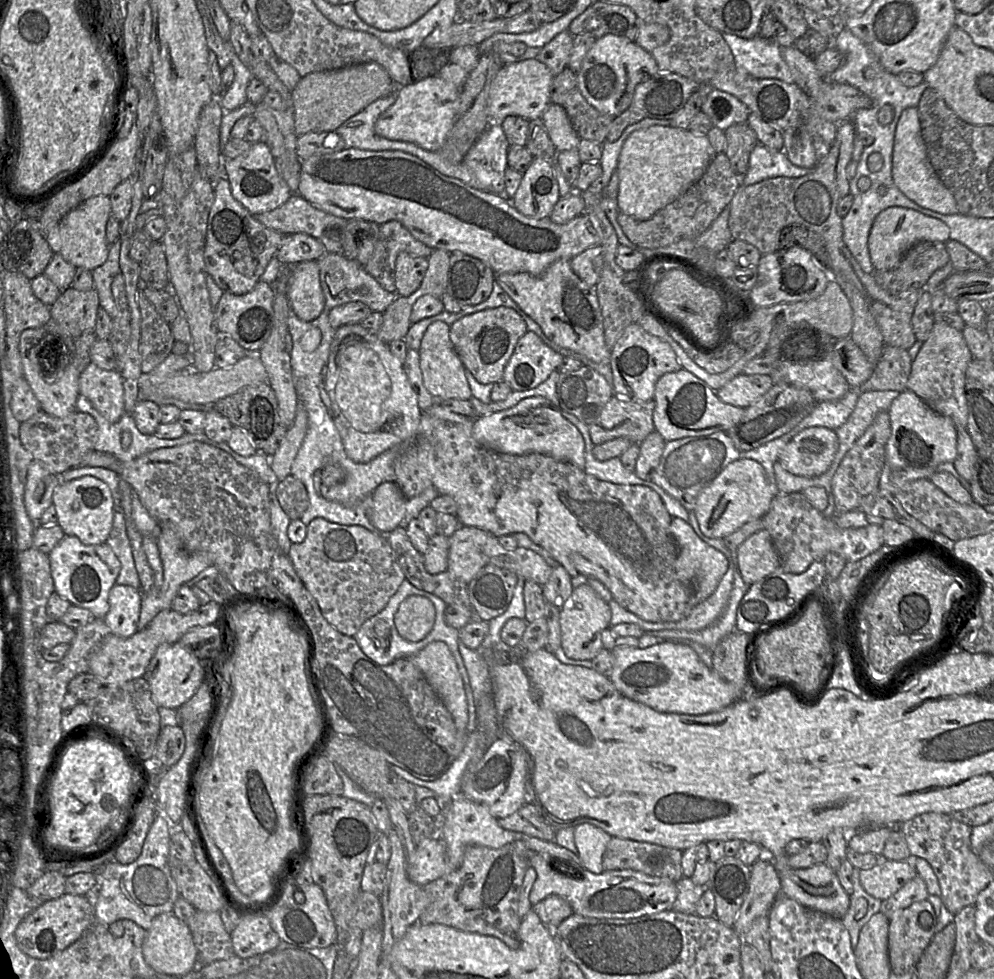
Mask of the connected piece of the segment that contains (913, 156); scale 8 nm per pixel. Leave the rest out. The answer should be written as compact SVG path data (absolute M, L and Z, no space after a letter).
M916 107L904 109L897 123L892 153L892 178L897 188L919 206L946 215L959 213L954 195L929 162Z

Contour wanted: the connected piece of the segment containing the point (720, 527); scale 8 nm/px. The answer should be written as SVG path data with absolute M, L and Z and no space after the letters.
M748 458L728 464L721 473L699 493L693 512L700 531L709 538L724 538L745 523L762 518L769 510L773 493L763 466Z

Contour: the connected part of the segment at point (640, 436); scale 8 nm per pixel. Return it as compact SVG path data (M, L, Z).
M615 394L603 407L597 420L589 426L593 444L600 445L615 438L627 438L641 443L655 431L653 423L654 400L634 402Z

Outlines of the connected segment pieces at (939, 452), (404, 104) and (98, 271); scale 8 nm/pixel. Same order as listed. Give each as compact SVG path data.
M905 389L895 398L889 409L891 433L885 446L885 463L893 469L929 468L952 462L957 456L957 428L951 418L934 411L915 392Z
M438 75L398 87L395 102L375 122L375 132L390 140L411 142L428 151L439 151L453 126L461 90L462 87Z
M120 239L109 245L107 260L92 271L94 289L98 292L100 308L104 309L111 318L117 315L111 284L114 277L120 272L119 256Z

